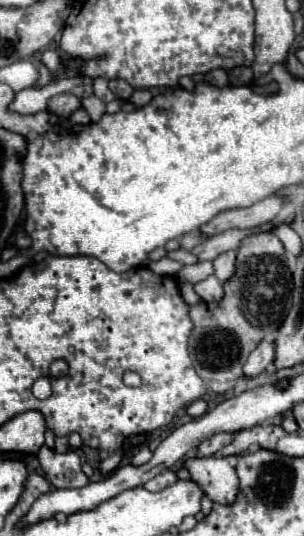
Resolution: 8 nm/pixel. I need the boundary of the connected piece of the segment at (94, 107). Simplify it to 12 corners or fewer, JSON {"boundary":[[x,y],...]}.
{"boundary":[[98,97],[82,99],[92,121],[98,121],[106,103]]}

